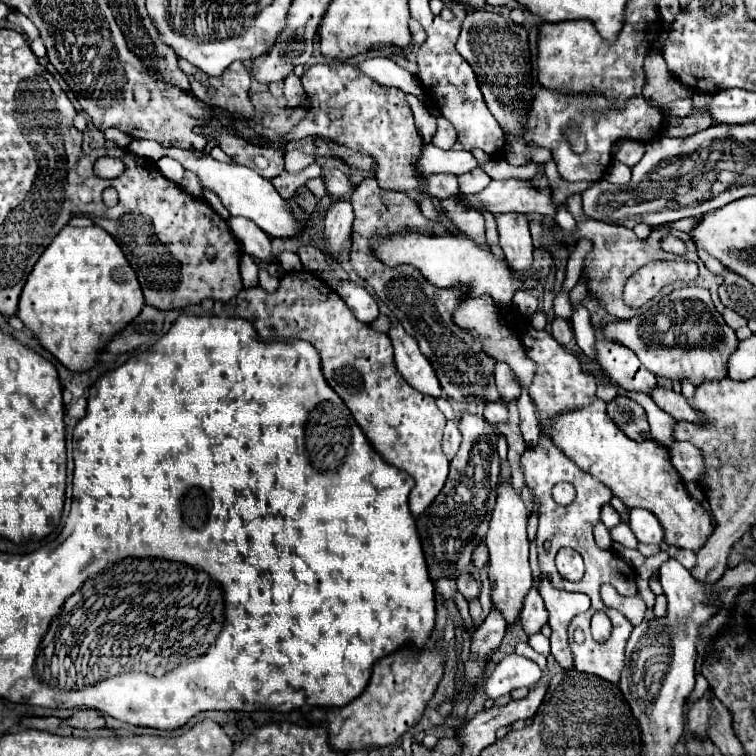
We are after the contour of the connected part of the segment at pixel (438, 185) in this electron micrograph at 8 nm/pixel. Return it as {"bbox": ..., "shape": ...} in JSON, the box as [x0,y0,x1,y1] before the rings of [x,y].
{"bbox":[425,175,459,199],"shape":[[[431,175],[431,177],[427,177],[425,189],[431,197],[437,197],[437,199],[445,199],[445,197],[459,193],[457,177],[451,177],[451,175]]]}

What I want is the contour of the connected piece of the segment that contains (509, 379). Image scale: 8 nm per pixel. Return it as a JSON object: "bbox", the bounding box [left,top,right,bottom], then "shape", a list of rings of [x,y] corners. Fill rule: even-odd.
{"bbox":[495,363,521,405],"shape":[[[497,363],[495,365],[495,385],[497,391],[501,393],[501,403],[509,405],[511,401],[517,401],[521,395],[519,383],[513,379],[513,371],[507,363]]]}

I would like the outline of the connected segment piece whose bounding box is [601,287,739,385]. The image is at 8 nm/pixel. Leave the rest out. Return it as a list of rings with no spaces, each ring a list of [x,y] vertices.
[[[699,287],[677,289],[659,299],[657,305],[639,317],[625,321],[609,321],[601,325],[601,333],[609,341],[617,341],[631,349],[641,363],[655,375],[669,375],[669,379],[689,379],[693,385],[703,381],[725,379],[727,359],[737,349],[739,339],[735,331],[723,321],[715,309],[709,291]]]

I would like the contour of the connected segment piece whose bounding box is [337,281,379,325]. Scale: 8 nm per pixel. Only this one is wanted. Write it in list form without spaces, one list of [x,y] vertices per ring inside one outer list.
[[[343,281],[339,287],[337,287],[337,293],[341,295],[341,299],[349,305],[349,309],[353,311],[353,315],[361,321],[361,323],[373,323],[377,317],[379,317],[379,307],[377,307],[377,301],[371,297],[371,293],[353,283],[353,281]]]

